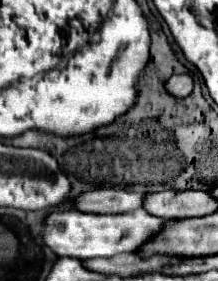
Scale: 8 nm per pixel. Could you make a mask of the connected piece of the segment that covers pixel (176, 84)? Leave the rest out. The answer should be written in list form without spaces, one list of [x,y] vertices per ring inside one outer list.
[[[173,75],[169,81],[167,81],[167,91],[175,97],[185,97],[193,91],[193,77],[191,75]]]

